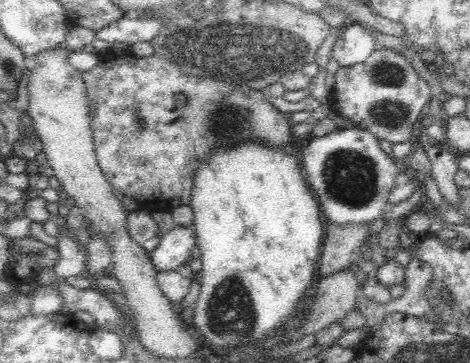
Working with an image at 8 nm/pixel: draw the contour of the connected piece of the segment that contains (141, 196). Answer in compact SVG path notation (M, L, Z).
M107 51L92 69L81 75L87 88L91 130L100 169L113 189L133 198L141 210L170 213L172 208L189 205L196 168L220 146L260 140L282 150L294 142L290 116L268 102L267 92L186 74L157 54L140 57L132 52Z

